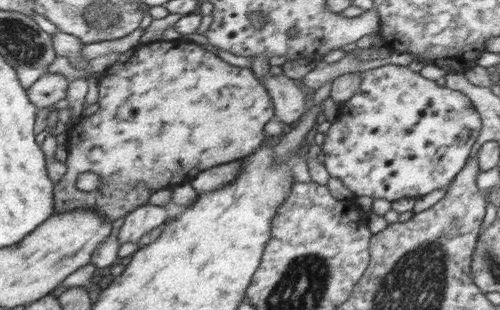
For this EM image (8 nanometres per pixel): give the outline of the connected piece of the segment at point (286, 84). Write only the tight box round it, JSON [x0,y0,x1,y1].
[264,74,306,127]

